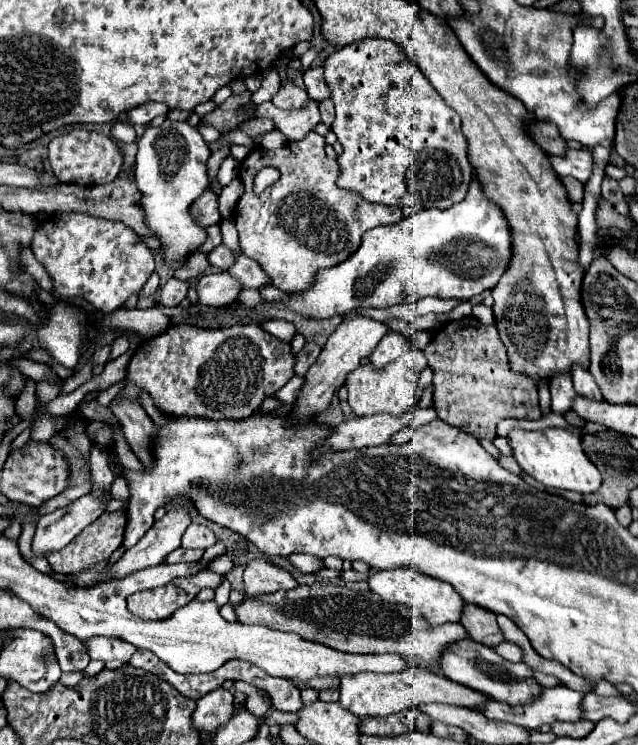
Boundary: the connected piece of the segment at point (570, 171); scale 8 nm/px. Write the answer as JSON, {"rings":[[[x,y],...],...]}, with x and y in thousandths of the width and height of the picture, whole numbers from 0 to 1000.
{"rings":[[[923,199],[889,201],[886,209],[861,207],[861,217],[876,239],[898,236],[908,244],[920,244],[920,239],[926,236],[926,201]]]}

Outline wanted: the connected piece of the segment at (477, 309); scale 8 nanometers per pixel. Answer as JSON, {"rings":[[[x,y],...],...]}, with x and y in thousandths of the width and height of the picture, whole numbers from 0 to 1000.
{"rings":[[[751,405],[751,408],[745,408],[745,411],[741,411],[741,424],[745,424],[751,432],[757,432],[757,435],[776,435],[773,413],[760,411],[757,405]]]}

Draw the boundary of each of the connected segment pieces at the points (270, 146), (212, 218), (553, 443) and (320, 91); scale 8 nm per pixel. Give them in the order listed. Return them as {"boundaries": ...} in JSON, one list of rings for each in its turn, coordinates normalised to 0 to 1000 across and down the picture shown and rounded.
{"boundaries":[[[[437,174],[414,180],[409,189],[409,196],[415,201],[434,201],[434,199],[440,199],[447,193],[450,193],[450,185],[444,185],[444,180],[437,180]]],[[[331,250],[299,274],[296,287],[299,287],[303,295],[306,295],[312,303],[318,303],[318,306],[324,306],[324,303],[331,303],[331,301],[340,301],[340,298],[346,295],[343,285],[340,285],[340,260],[334,258]]],[[[923,566],[908,574],[861,574],[857,580],[823,577],[817,572],[807,572],[798,580],[795,593],[804,604],[804,615],[813,620],[820,634],[835,639],[848,650],[920,663],[920,660],[933,660],[942,652],[942,642],[939,642],[939,631],[923,620],[923,615],[911,604],[911,585],[936,577],[948,577],[948,574],[942,569],[923,569]]],[[[484,91],[475,99],[475,110],[481,115],[481,126],[487,134],[503,137],[503,134],[516,132],[516,121],[513,121],[513,113],[506,107],[506,91]]]]}

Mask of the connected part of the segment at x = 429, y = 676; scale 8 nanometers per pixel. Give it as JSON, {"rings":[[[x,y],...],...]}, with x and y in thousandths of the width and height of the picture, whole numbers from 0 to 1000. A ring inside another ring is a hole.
{"rings":[[[638,897],[619,905],[588,905],[588,902],[563,902],[553,907],[534,910],[531,918],[534,948],[556,961],[607,961],[613,956],[657,948],[663,942],[719,942],[719,948],[748,948],[760,940],[751,929],[707,915],[697,907],[679,905],[669,897]]]}

